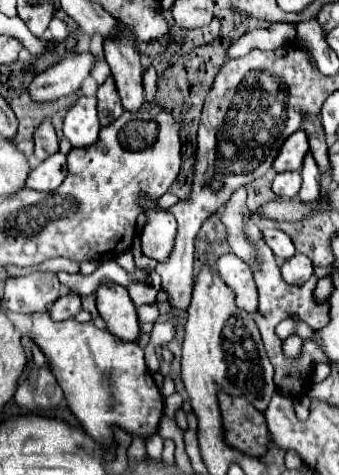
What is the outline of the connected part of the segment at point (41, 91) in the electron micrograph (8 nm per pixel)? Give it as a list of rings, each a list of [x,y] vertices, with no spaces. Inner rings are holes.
[[[79,53],[57,61],[43,73],[37,73],[27,87],[31,101],[49,103],[79,91],[81,81],[91,73],[93,63],[95,57],[91,53]]]

